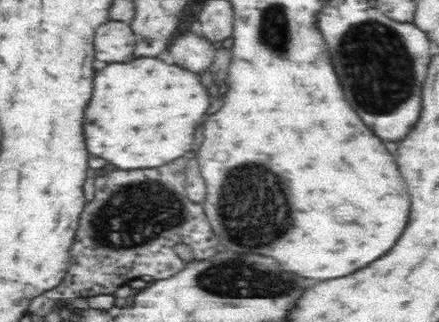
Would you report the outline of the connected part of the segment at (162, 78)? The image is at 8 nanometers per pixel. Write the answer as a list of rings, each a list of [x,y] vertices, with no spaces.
[[[138,58],[130,64],[110,64],[94,78],[94,98],[86,114],[86,138],[92,156],[102,156],[122,170],[166,166],[194,146],[194,134],[212,106],[212,96],[196,72],[158,58]]]

